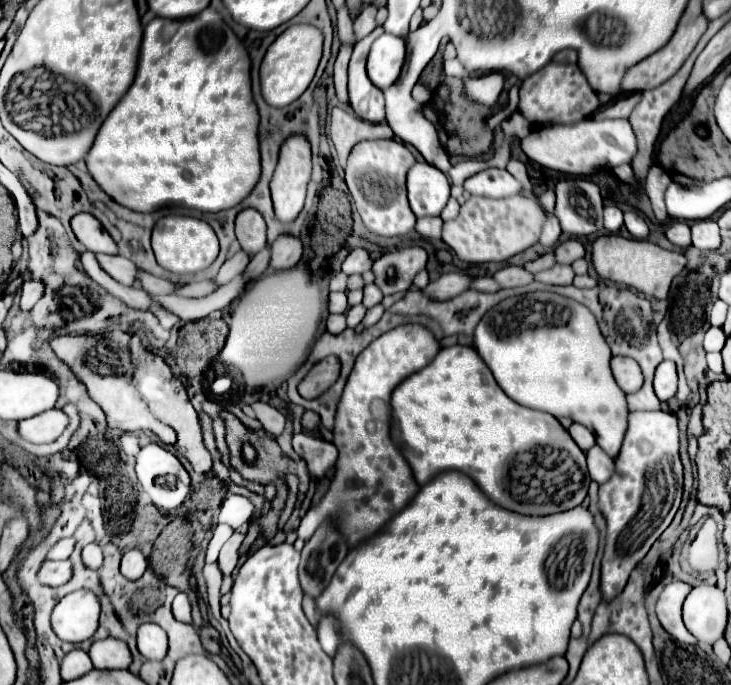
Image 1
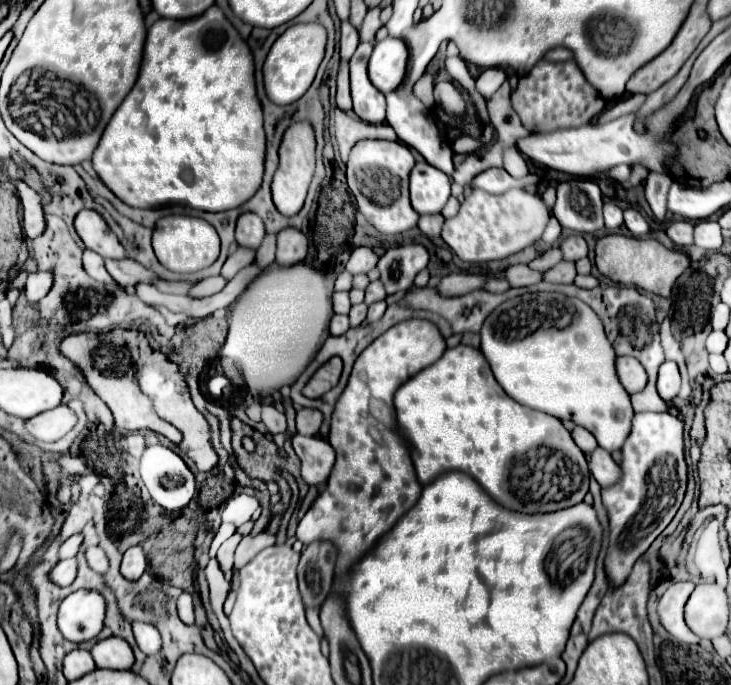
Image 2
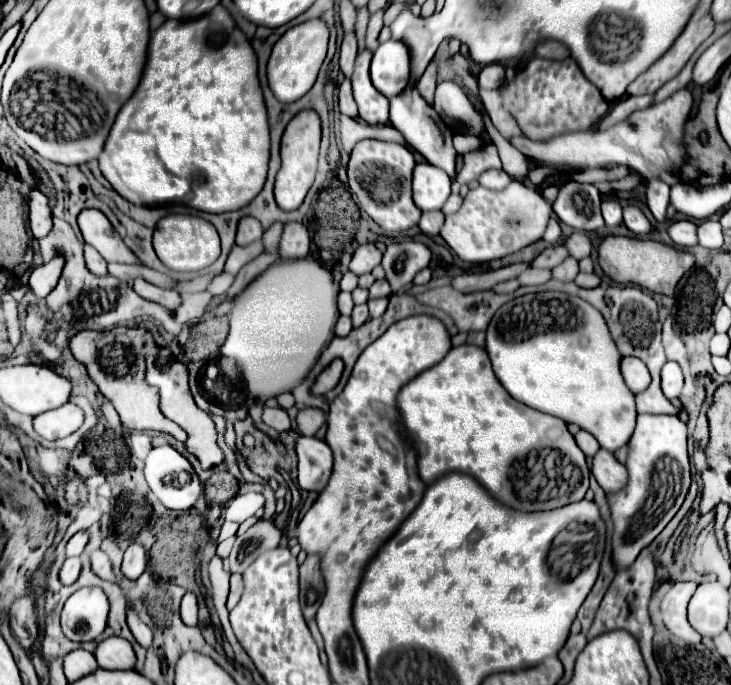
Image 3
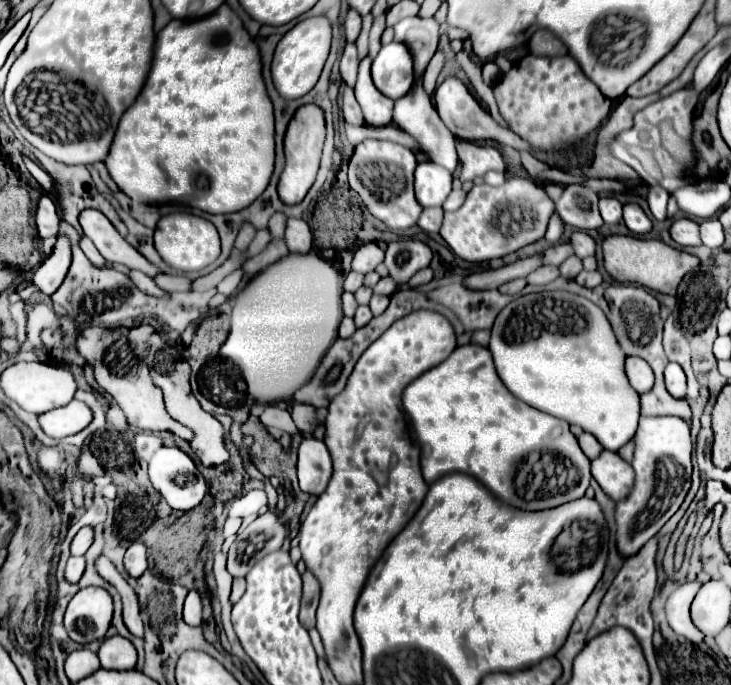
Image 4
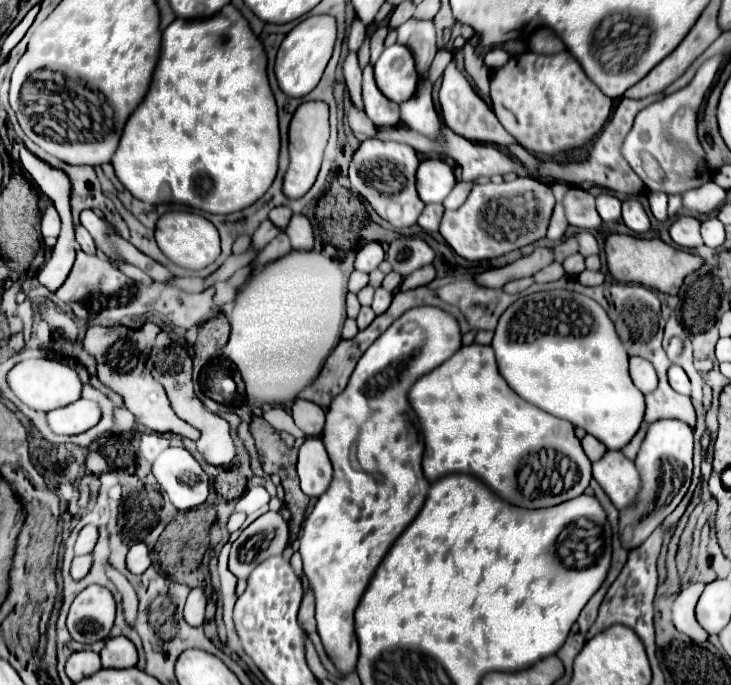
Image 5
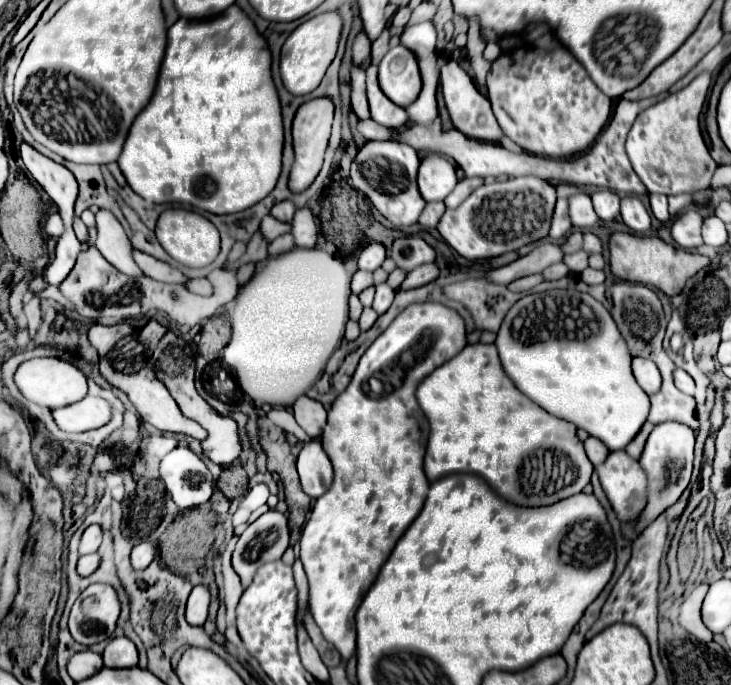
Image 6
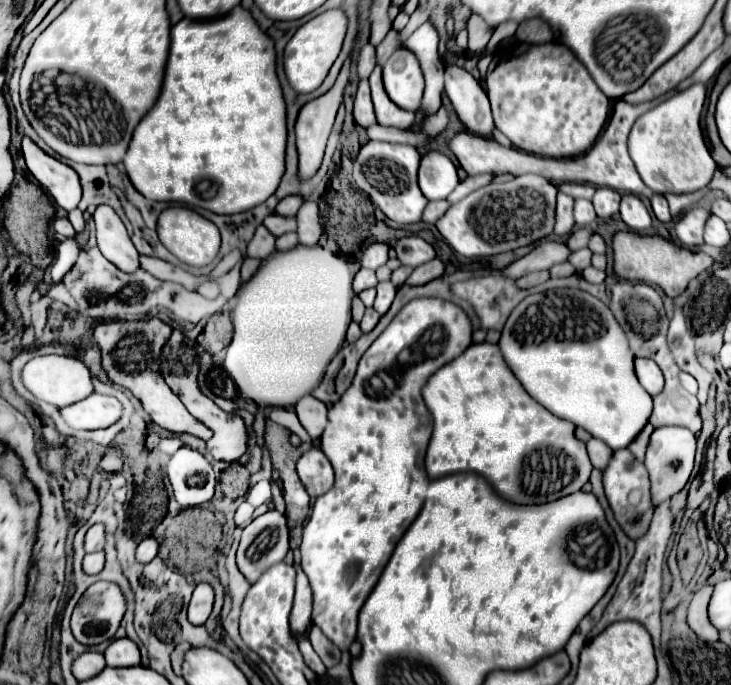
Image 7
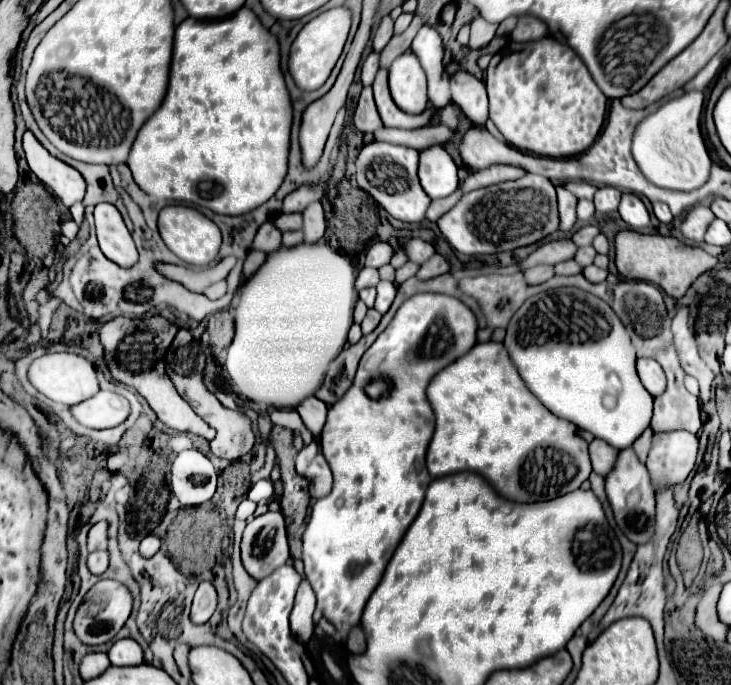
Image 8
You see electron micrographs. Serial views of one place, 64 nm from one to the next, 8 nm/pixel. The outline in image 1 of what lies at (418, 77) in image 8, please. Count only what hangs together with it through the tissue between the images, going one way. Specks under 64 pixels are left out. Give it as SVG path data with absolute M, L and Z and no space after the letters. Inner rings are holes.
M382 34L378 40L374 40L368 56L368 76L372 84L378 86L380 90L392 86L402 72L404 58L406 58L406 46L402 38Z

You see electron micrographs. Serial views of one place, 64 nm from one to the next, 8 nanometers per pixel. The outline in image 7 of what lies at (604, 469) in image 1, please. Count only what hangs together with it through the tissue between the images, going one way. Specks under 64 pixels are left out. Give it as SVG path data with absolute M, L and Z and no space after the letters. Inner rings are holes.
M616 450L608 468L604 470L604 490L614 512L616 522L626 532L628 538L638 540L648 532L652 520L652 500L650 500L650 480L642 462L638 462L630 450Z

